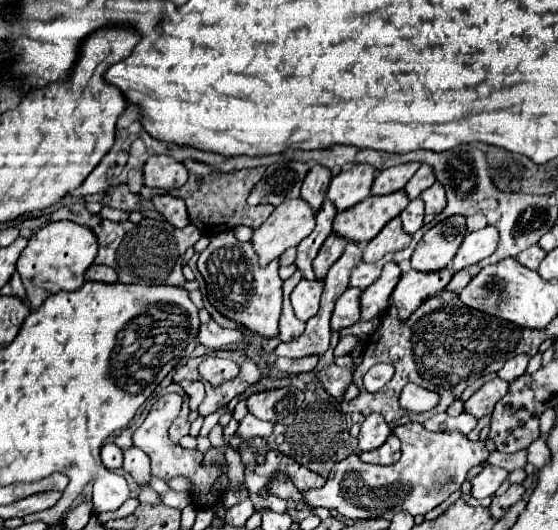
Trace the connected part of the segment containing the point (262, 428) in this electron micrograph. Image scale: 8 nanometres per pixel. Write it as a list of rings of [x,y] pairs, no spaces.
[[[250,413],[246,415],[246,439],[252,439],[252,437],[268,437],[274,429],[274,423],[268,423],[268,421],[260,421],[256,417],[252,417]]]

